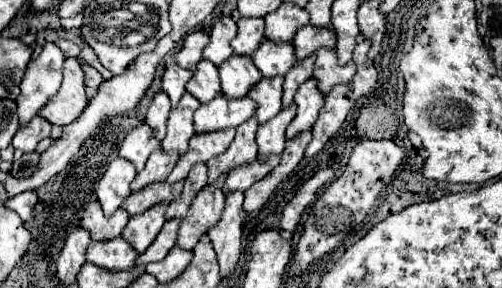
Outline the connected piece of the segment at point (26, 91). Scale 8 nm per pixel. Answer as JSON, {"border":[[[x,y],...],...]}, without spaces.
{"border":[[[46,43],[40,57],[30,61],[24,79],[20,83],[18,105],[18,129],[24,129],[34,115],[48,103],[48,99],[58,91],[62,81],[64,53],[56,43]]]}

